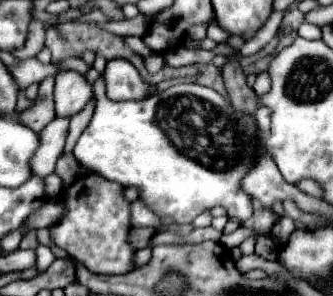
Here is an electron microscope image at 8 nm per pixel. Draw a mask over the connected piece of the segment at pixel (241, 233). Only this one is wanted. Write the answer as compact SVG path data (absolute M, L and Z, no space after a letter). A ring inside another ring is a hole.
M239 226L235 232L231 232L231 234L223 234L221 236L221 244L225 246L225 248L235 248L235 246L239 246L245 238L249 238L249 236L257 236L255 232L251 232L249 228L245 228L245 226Z

